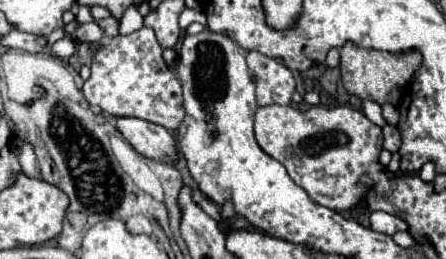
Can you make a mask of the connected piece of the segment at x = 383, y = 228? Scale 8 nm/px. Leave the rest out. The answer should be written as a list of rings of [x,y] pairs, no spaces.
[[[374,211],[370,215],[370,227],[372,227],[372,231],[384,233],[384,235],[394,235],[398,231],[408,231],[406,221],[402,221],[400,217],[394,217],[386,211]]]

